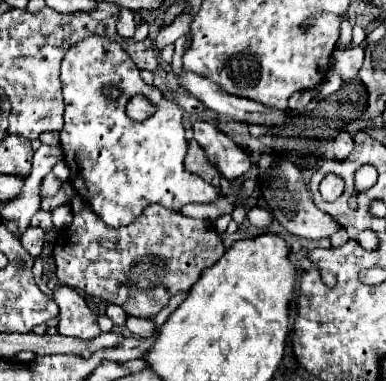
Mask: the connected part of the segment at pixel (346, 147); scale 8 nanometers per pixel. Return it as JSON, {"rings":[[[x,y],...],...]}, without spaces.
{"rings":[[[343,131],[332,140],[332,146],[334,146],[334,156],[336,156],[336,160],[344,160],[344,158],[348,158],[348,154],[352,152],[354,140],[348,132]]]}

